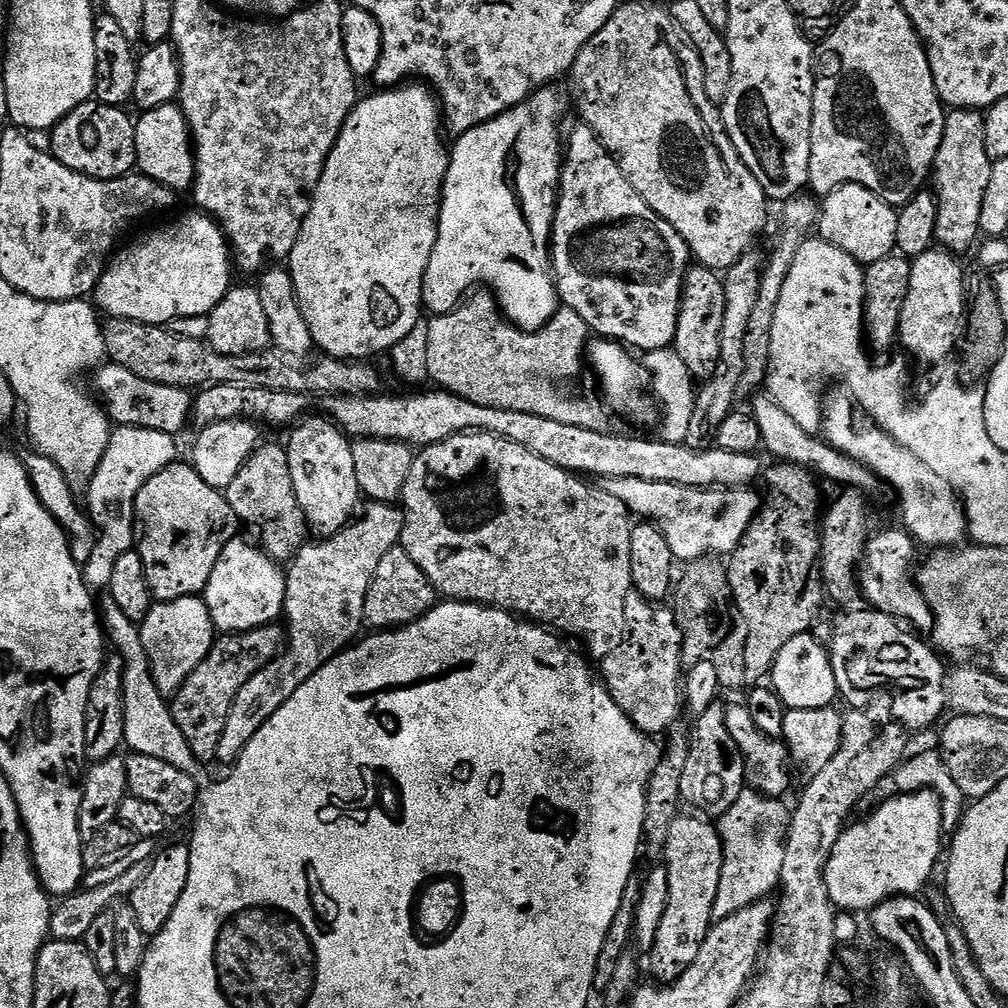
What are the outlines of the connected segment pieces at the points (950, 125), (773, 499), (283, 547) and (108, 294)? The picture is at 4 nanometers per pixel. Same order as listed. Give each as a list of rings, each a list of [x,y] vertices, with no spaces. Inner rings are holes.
[[[954,108],[945,115],[942,146],[938,146],[934,169],[934,195],[938,206],[935,243],[961,254],[981,235],[982,198],[990,186],[994,161],[986,154],[984,112],[975,108]]]
[[[783,462],[773,463],[773,468],[763,473],[762,482],[768,487],[768,496],[766,492],[766,499],[763,501],[760,513],[754,518],[754,522],[746,530],[746,534],[742,538],[742,542],[734,551],[730,553],[730,559],[727,561],[728,566],[728,585],[732,591],[732,600],[734,601],[734,608],[740,611],[742,619],[742,626],[748,632],[746,638],[746,685],[756,686],[761,682],[767,681],[772,674],[772,667],[778,658],[778,654],[782,650],[782,646],[786,646],[786,642],[790,642],[790,638],[798,638],[805,635],[817,623],[816,615],[820,612],[820,607],[826,601],[826,589],[824,581],[821,577],[818,567],[820,558],[820,525],[822,523],[822,504],[820,508],[820,488],[817,477],[811,471],[797,464],[785,464]]]
[[[264,442],[257,446],[246,458],[242,470],[234,474],[234,482],[230,482],[226,495],[241,525],[256,531],[259,547],[273,560],[291,561],[309,539],[308,520],[302,514],[302,506],[298,506],[298,494],[294,494],[290,458],[283,443]]]
[[[199,210],[123,248],[111,257],[94,293],[95,303],[118,320],[168,326],[174,320],[207,316],[233,283],[234,257],[228,237],[217,221]]]

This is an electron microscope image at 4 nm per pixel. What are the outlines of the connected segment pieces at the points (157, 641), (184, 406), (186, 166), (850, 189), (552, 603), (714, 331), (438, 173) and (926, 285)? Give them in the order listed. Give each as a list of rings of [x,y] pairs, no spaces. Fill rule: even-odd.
[[[187,596],[177,600],[165,600],[163,602],[153,603],[152,608],[146,614],[146,618],[139,625],[140,641],[145,647],[145,654],[149,658],[149,666],[153,680],[158,690],[165,698],[171,698],[176,695],[178,689],[184,685],[186,678],[198,670],[198,666],[208,657],[218,633],[212,627],[212,619],[208,613],[208,607],[205,606],[200,596]]]
[[[104,362],[95,369],[95,395],[113,425],[126,428],[149,428],[165,432],[171,436],[180,434],[192,415],[193,393],[187,388],[178,386],[162,386],[158,382],[146,382],[146,378],[138,378],[126,366]]]
[[[173,102],[149,112],[140,112],[135,125],[134,150],[139,175],[150,177],[174,193],[191,193],[196,183],[196,153],[192,147],[192,132],[188,129],[179,103]]]
[[[843,184],[830,195],[823,197],[818,236],[819,239],[838,246],[838,250],[846,250],[846,254],[850,254],[850,258],[857,260],[861,266],[867,266],[896,252],[896,214],[897,209],[878,198],[878,194],[874,194],[866,186]]]
[[[462,432],[437,444],[421,447],[413,455],[410,478],[406,478],[402,497],[404,529],[400,535],[399,547],[404,548],[406,554],[414,558],[414,562],[418,562],[418,568],[426,574],[426,578],[436,587],[441,597],[466,600],[474,604],[488,604],[492,608],[505,608],[508,612],[514,612],[517,616],[541,626],[547,626],[565,637],[577,636],[588,647],[587,655],[593,661],[596,659],[596,662],[602,662],[610,654],[614,654],[614,650],[624,645],[628,630],[626,598],[628,593],[633,591],[630,570],[633,521],[630,519],[628,508],[622,506],[622,502],[618,502],[614,494],[606,494],[602,486],[596,485],[595,488],[592,484],[595,483],[589,482],[583,475],[567,472],[554,466],[554,462],[546,462],[546,458],[538,458],[538,454],[526,450],[526,446],[518,446],[518,442],[510,442],[489,432]]]
[[[689,267],[684,277],[684,297],[680,299],[678,330],[674,341],[674,351],[690,370],[697,381],[711,378],[718,362],[720,335],[722,334],[722,314],[726,314],[726,290],[724,281],[711,268]]]
[[[405,82],[395,88],[376,90],[373,96],[368,96],[365,100],[363,97],[346,118],[338,134],[338,142],[334,142],[334,150],[330,150],[326,158],[322,178],[312,191],[312,205],[298,234],[298,242],[286,261],[286,267],[294,278],[294,290],[302,306],[302,314],[306,316],[306,326],[310,326],[313,345],[317,349],[320,348],[319,351],[323,355],[333,356],[339,360],[367,361],[369,358],[376,358],[372,356],[378,355],[379,352],[391,353],[395,344],[402,341],[402,338],[405,338],[422,319],[424,271],[430,262],[434,242],[438,238],[440,199],[444,196],[444,179],[450,159],[450,148],[447,143],[444,145],[443,135],[445,136],[442,131],[442,105],[431,87],[424,82]]]
[[[934,246],[926,254],[912,260],[910,290],[906,290],[906,302],[902,306],[899,343],[916,360],[924,364],[936,364],[950,357],[965,330],[966,296],[964,298],[964,268],[951,251]]]

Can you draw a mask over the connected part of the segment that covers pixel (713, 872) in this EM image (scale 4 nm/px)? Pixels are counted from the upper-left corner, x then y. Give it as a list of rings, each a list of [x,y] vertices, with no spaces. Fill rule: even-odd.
[[[681,814],[670,826],[670,838],[662,857],[662,867],[668,875],[670,894],[666,898],[666,914],[658,926],[654,946],[647,953],[653,981],[673,984],[698,958],[702,942],[706,942],[716,915],[716,900],[720,897],[720,875],[724,865],[724,838],[721,829],[703,814]]]

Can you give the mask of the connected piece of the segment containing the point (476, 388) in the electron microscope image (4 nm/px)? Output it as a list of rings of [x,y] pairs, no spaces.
[[[476,290],[452,311],[433,315],[427,323],[426,368],[429,371],[428,380],[436,383],[433,385],[437,389],[452,392],[458,398],[466,398],[466,402],[475,402],[477,406],[538,414],[538,418],[550,418],[566,426],[582,426],[586,430],[594,430],[603,425],[605,405],[601,401],[600,405],[592,396],[579,396],[572,385],[572,380],[578,379],[580,371],[586,368],[586,349],[590,343],[586,322],[582,322],[581,316],[574,310],[561,306],[557,308],[554,318],[550,318],[550,322],[546,322],[536,332],[529,332],[501,312],[491,291]]]

